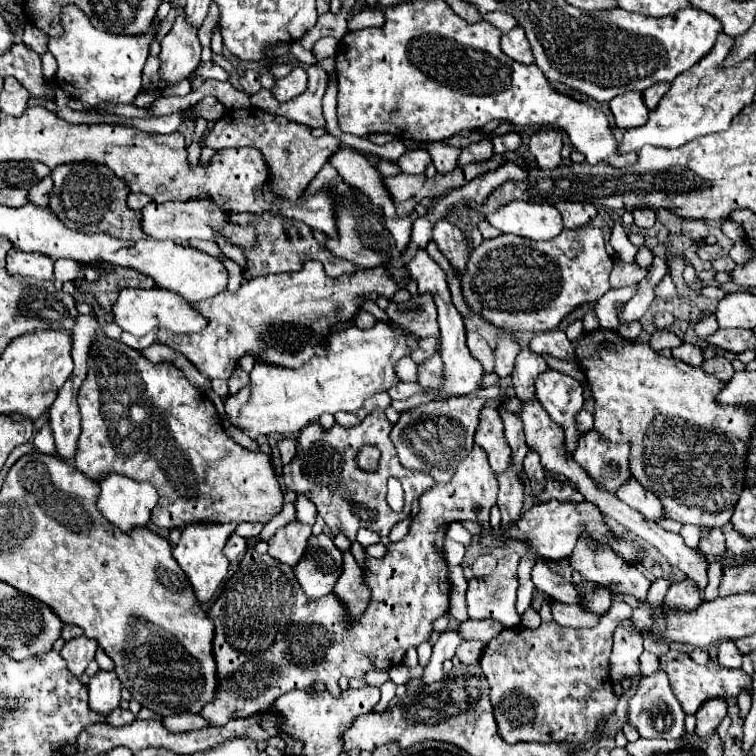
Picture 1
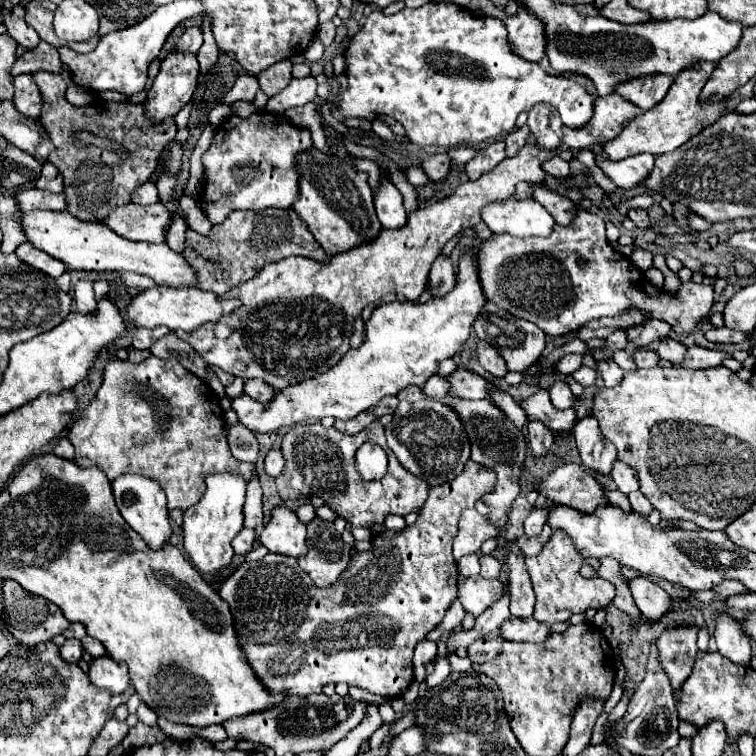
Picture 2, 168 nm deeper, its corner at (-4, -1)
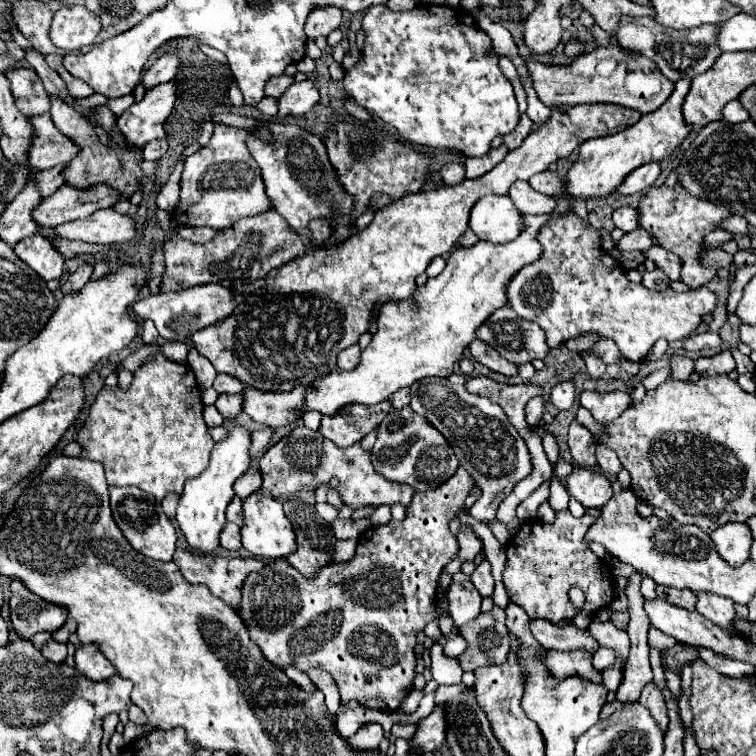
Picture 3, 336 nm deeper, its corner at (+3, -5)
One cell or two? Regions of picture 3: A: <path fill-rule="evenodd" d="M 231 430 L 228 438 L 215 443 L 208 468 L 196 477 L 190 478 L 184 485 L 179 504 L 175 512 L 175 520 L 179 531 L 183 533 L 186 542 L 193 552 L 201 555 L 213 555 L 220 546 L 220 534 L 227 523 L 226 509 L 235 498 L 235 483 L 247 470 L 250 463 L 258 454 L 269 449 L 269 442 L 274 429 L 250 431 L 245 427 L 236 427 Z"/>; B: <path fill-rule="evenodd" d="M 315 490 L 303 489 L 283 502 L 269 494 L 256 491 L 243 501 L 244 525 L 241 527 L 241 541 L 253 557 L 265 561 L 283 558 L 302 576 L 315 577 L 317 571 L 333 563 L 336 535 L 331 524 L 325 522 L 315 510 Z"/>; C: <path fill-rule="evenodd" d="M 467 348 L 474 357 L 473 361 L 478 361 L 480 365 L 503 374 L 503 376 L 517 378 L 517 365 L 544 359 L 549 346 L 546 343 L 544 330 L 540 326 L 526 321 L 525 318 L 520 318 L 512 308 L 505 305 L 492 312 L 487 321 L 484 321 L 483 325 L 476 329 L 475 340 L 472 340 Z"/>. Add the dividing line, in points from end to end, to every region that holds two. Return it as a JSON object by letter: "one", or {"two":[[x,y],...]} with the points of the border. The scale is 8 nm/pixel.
{"A":{"two":[[251,431],[248,449],[248,456],[251,460]]},"B":{"two":[[282,502],[282,509],[285,517],[291,524],[296,543],[295,550],[285,559]]},"C":{"two":[[475,339],[481,339],[488,343],[503,357],[516,365]]}}

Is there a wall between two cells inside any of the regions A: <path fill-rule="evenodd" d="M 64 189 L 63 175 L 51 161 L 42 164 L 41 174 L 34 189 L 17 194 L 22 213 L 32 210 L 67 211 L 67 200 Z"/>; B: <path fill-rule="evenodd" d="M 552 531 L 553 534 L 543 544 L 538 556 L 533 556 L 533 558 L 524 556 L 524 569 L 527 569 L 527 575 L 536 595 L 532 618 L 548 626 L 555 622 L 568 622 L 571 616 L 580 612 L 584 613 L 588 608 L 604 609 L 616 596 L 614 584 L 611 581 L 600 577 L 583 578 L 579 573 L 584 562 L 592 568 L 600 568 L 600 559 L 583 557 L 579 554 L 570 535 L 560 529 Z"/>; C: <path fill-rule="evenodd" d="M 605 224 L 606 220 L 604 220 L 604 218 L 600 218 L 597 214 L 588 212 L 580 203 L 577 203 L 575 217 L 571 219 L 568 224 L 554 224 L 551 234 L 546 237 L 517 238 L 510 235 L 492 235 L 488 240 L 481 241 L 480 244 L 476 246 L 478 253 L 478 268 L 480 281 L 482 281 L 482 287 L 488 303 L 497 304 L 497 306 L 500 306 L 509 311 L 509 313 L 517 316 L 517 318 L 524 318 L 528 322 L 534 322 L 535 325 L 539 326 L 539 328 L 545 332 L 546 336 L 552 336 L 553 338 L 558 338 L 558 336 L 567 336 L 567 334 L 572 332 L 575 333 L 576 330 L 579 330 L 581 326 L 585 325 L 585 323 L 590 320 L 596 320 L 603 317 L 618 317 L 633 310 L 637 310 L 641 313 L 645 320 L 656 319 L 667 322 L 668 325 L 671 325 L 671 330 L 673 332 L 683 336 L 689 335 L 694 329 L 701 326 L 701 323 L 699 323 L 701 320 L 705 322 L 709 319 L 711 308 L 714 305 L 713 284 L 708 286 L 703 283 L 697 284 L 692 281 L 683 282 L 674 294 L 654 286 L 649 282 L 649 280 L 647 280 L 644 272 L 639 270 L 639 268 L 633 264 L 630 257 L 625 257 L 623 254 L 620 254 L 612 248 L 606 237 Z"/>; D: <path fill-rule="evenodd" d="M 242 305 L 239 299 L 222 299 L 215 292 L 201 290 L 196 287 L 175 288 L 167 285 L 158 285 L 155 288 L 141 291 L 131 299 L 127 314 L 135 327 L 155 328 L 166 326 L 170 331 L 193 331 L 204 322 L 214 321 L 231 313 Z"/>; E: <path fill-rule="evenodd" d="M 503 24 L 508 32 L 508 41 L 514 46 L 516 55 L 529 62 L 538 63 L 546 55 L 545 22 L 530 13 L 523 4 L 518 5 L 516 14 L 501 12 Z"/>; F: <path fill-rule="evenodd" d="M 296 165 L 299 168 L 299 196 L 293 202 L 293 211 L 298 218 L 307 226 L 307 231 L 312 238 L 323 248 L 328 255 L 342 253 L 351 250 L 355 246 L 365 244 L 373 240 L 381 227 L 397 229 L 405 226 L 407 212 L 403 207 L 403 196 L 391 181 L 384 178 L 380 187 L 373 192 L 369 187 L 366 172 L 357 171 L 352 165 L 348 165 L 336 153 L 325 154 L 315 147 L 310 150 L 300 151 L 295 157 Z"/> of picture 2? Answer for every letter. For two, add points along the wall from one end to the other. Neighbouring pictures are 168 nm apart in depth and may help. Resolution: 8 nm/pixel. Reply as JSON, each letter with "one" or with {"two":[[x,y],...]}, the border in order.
{"A":{"two":[[35,187],[49,191],[62,193]]},"B":"one","C":"one","D":"one","E":"one","F":{"two":[[375,192],[373,194],[373,206],[376,218],[381,226]]}}

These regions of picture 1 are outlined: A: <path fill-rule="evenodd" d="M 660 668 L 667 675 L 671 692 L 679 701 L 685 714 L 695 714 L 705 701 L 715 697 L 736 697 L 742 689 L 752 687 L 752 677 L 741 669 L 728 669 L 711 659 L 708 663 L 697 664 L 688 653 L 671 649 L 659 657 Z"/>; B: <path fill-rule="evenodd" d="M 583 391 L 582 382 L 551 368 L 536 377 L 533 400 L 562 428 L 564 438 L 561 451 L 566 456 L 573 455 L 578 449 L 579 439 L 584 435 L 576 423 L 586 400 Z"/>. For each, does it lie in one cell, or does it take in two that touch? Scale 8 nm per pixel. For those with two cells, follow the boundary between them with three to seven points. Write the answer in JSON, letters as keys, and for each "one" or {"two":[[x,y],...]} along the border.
{"A":"one","B":"one"}

